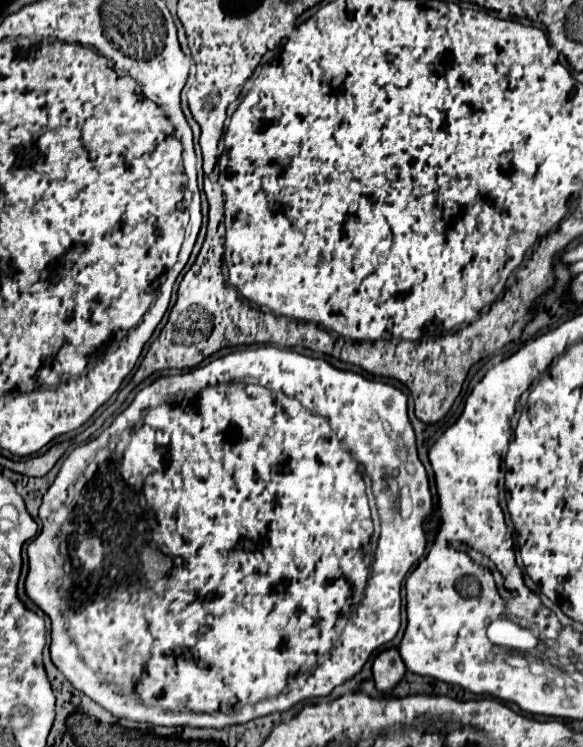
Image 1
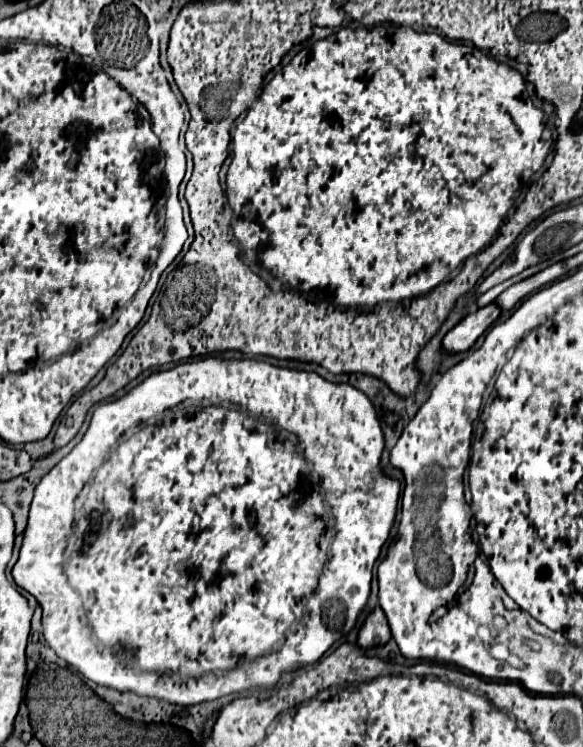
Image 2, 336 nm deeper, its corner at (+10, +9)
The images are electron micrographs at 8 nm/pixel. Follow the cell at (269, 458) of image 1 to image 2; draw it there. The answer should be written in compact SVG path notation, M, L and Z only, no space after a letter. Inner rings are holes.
M206 357L200 361L180 363L168 371L152 373L144 383L140 383L136 389L126 393L122 399L102 403L98 407L102 409L94 411L84 439L38 483L30 507L28 527L24 531L20 557L12 569L12 577L16 585L22 587L24 591L30 591L30 595L34 595L38 605L42 607L44 637L60 659L74 665L84 677L88 677L98 685L116 691L134 691L138 695L166 699L170 703L186 707L202 701L214 701L234 691L240 693L250 687L270 689L278 683L282 671L294 671L300 665L316 663L332 647L332 643L340 639L340 635L346 635L354 627L360 611L368 601L372 567L380 557L380 549L390 535L390 527L394 523L398 495L400 495L400 483L380 473L378 463L384 449L384 435L376 419L376 411L370 399L362 391L358 391L348 383L340 383L340 385L328 383L318 373L312 371L306 373L306 371L280 369L270 363L252 361L252 359L222 361L222 359ZM204 399L208 399L210 405L200 409L200 405L204 403L196 403L196 401L204 401ZM224 401L232 405L240 405L250 415L244 415L244 411L240 411L238 407L228 409L216 405ZM178 403L180 407L176 407ZM252 415L256 417L262 415L264 421L268 423ZM289 438L292 438L291 441L288 441ZM294 443L298 445L298 451L303 452L304 459L312 467L311 489L301 482L300 477L302 471L306 469L306 463L296 453ZM298 486L303 488L302 495L298 493ZM172 503L176 503L176 507L172 507ZM236 507L256 507L264 515L234 513L234 511L242 511ZM314 581L318 581L318 587ZM308 595L312 595L312 599L308 599ZM302 607L304 607L304 615L302 615Z

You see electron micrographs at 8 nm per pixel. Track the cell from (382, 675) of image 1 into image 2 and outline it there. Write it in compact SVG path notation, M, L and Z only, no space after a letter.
M376 607L362 623L358 631L358 645L368 649L374 645L384 645L390 639L390 625L386 623L386 615L380 607Z

